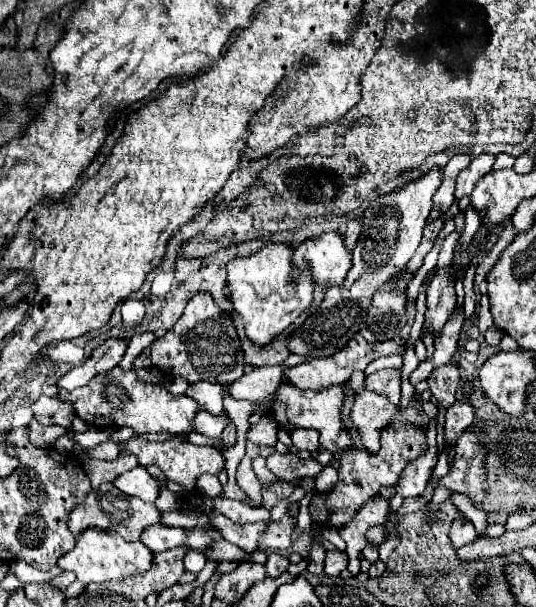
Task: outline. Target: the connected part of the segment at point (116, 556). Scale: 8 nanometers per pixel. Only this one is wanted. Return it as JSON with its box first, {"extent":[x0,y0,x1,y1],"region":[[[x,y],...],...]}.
{"extent":[58,528,152,582],"region":[[[88,528],[76,540],[72,552],[64,554],[58,560],[62,570],[70,570],[78,576],[80,582],[106,582],[106,580],[120,580],[126,576],[134,576],[146,572],[152,564],[152,552],[142,542],[126,542],[122,536],[98,528]]]}

